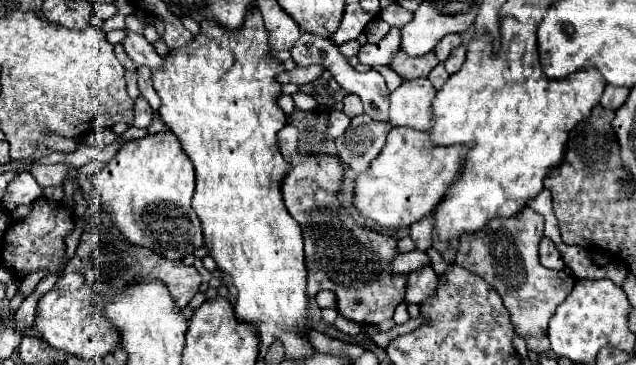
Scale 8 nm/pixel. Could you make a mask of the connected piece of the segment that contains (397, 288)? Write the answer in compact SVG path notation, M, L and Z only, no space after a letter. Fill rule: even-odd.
M288 123L278 135L280 151L284 159L292 163L292 171L282 183L282 195L288 213L302 227L308 269L308 299L322 289L330 289L336 293L338 313L346 319L362 325L376 325L384 319L392 319L394 309L404 301L408 279L408 273L398 275L392 271L392 261L400 253L398 239L360 225L342 207L338 193L344 183L344 169L338 157L324 153L300 157L300 153L296 153L296 141L298 129Z

